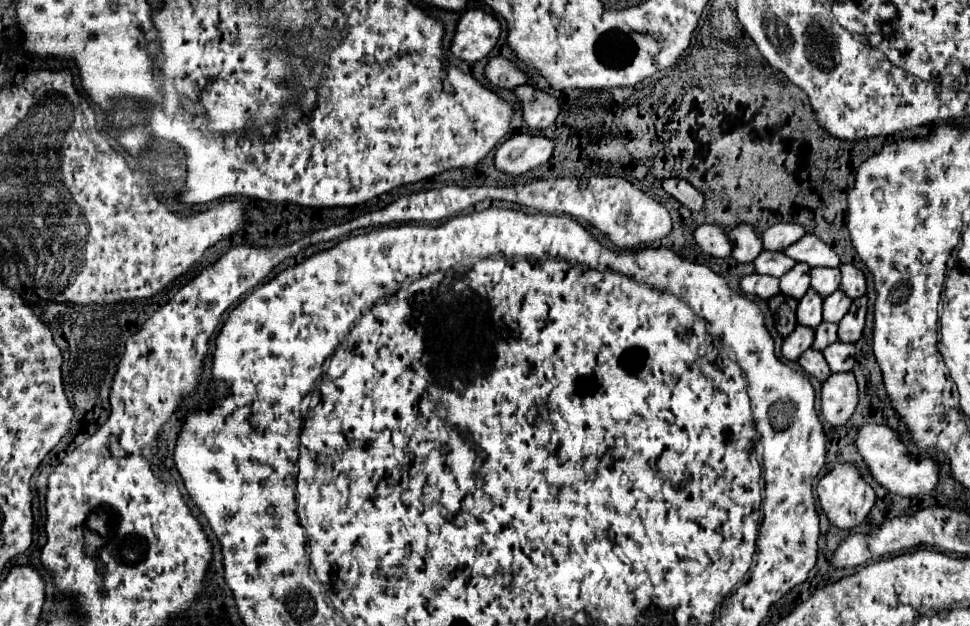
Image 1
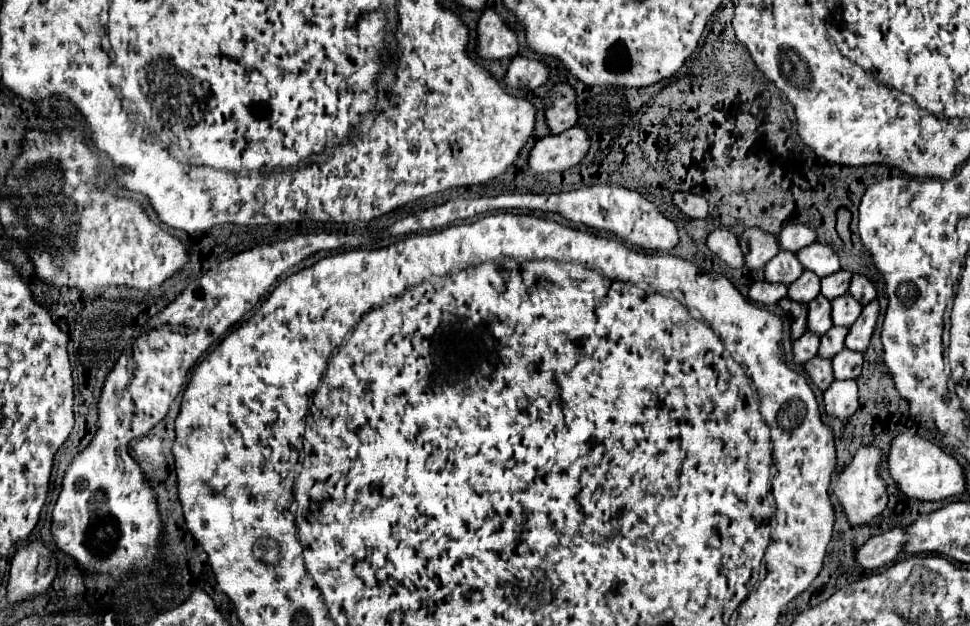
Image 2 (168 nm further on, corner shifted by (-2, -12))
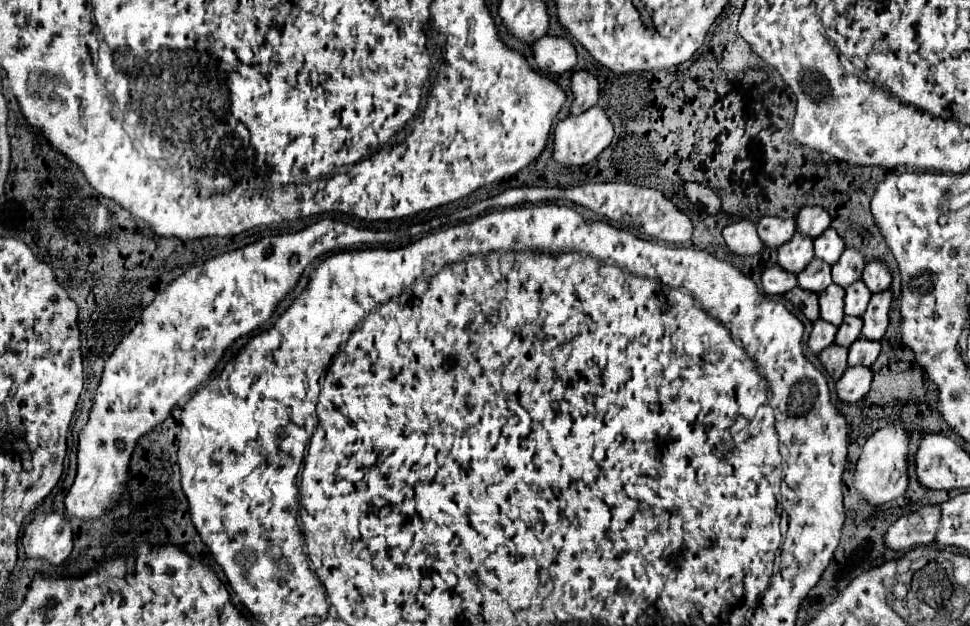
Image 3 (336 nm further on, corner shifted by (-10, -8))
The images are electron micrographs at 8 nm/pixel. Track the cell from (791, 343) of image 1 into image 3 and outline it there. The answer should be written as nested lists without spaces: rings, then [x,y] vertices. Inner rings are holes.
[[[818,318],[812,326],[810,338],[808,338],[808,348],[812,354],[820,354],[824,348],[828,348],[834,342],[834,334],[836,334],[836,326],[832,326],[830,322]]]

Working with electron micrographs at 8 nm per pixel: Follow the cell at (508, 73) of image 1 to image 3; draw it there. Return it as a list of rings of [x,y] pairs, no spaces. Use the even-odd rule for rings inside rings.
[[[544,36],[534,46],[534,60],[542,74],[562,74],[576,64],[576,50],[564,38]]]

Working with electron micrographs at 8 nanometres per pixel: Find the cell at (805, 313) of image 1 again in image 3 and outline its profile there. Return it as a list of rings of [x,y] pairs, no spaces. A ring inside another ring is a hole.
[[[830,284],[822,294],[820,294],[820,318],[840,326],[844,318],[844,290],[838,288],[836,284]]]

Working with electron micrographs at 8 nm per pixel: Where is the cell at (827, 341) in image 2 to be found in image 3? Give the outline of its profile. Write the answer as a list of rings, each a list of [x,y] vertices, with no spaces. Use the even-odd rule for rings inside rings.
[[[846,316],[846,318],[844,318],[844,322],[842,322],[842,326],[840,326],[840,328],[838,328],[838,332],[836,332],[834,344],[848,348],[854,340],[858,340],[858,338],[860,338],[860,330],[862,330],[862,318]]]

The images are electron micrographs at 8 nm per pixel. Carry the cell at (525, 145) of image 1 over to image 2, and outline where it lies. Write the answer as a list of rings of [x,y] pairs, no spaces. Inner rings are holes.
[[[576,124],[562,134],[548,134],[536,142],[530,152],[528,166],[536,174],[564,172],[576,166],[588,152],[592,140],[588,132]]]

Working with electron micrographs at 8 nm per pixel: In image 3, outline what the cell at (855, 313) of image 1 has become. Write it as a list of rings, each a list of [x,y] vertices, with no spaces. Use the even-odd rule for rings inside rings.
[[[884,290],[878,294],[872,294],[872,300],[868,304],[868,310],[864,312],[864,328],[862,336],[866,340],[882,340],[886,328],[888,328],[888,310],[892,302],[892,292]]]

